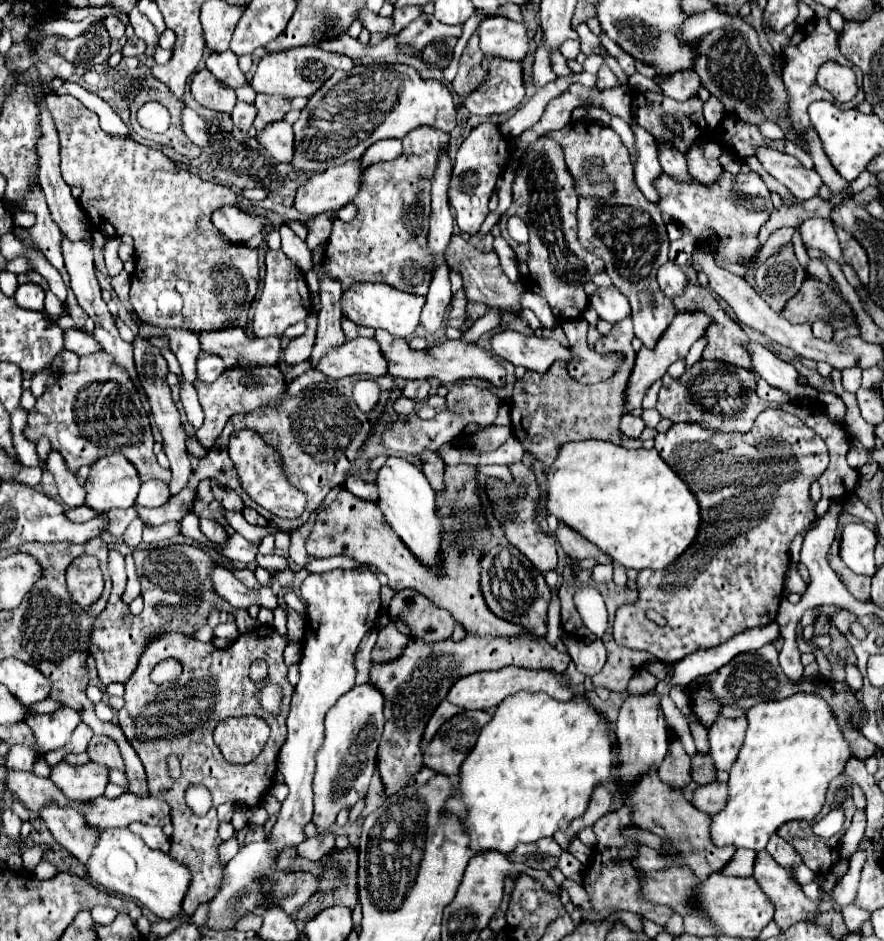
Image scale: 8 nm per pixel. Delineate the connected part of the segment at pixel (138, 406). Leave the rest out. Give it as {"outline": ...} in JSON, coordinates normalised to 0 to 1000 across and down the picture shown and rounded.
{"outline":[[[120,375],[90,379],[86,396],[68,399],[66,405],[54,411],[45,424],[41,424],[41,433],[32,439],[27,464],[38,473],[45,464],[54,464],[59,477],[72,486],[84,505],[93,494],[106,494],[118,484],[136,481],[156,498],[161,511],[192,511],[192,498],[181,496],[172,479],[174,467],[170,445],[163,437],[156,413],[145,394],[129,386],[129,382]]]}

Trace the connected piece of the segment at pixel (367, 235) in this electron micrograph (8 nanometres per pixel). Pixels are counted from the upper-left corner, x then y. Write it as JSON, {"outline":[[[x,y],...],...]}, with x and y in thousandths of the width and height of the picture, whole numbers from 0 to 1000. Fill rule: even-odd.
{"outline":[[[473,135],[457,146],[457,163],[450,169],[425,173],[412,182],[407,203],[398,214],[405,222],[405,228],[396,237],[378,235],[376,250],[364,273],[371,294],[385,299],[387,309],[400,301],[419,299],[437,301],[457,311],[484,311],[491,282],[491,273],[484,267],[486,192],[498,158],[507,150],[509,143],[498,137]]]}

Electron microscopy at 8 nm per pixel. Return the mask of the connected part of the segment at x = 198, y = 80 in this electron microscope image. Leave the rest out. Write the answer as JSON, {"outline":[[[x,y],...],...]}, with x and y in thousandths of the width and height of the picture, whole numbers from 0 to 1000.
{"outline":[[[229,73],[219,80],[215,97],[219,105],[240,118],[251,118],[260,120],[267,109],[267,99],[262,92],[249,88],[235,73]]]}

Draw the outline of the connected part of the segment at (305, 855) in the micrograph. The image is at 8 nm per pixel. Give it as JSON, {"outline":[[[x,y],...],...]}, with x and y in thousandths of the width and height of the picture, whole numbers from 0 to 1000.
{"outline":[[[364,885],[357,892],[346,892],[335,900],[335,911],[342,911],[346,915],[360,915],[367,906],[376,904],[378,900],[378,887],[376,885]]]}

